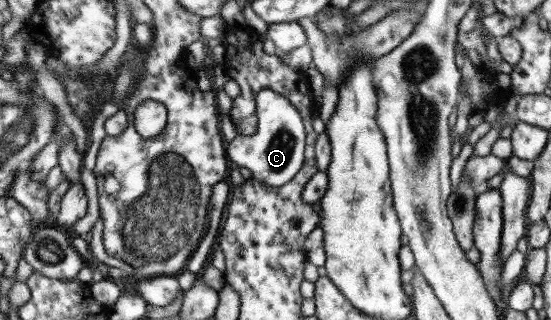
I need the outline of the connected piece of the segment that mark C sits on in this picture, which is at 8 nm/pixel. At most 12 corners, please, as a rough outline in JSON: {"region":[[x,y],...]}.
{"region":[[256,93],[256,131],[229,161],[279,187],[302,166],[305,130],[279,93]]}

